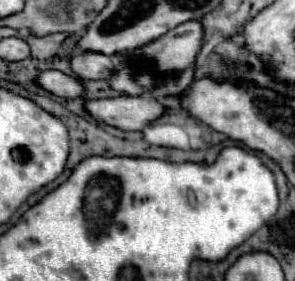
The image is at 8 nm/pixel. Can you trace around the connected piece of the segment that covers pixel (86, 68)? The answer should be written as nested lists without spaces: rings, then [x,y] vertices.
[[[75,52],[71,68],[83,80],[105,80],[115,72],[115,58],[101,52]]]

